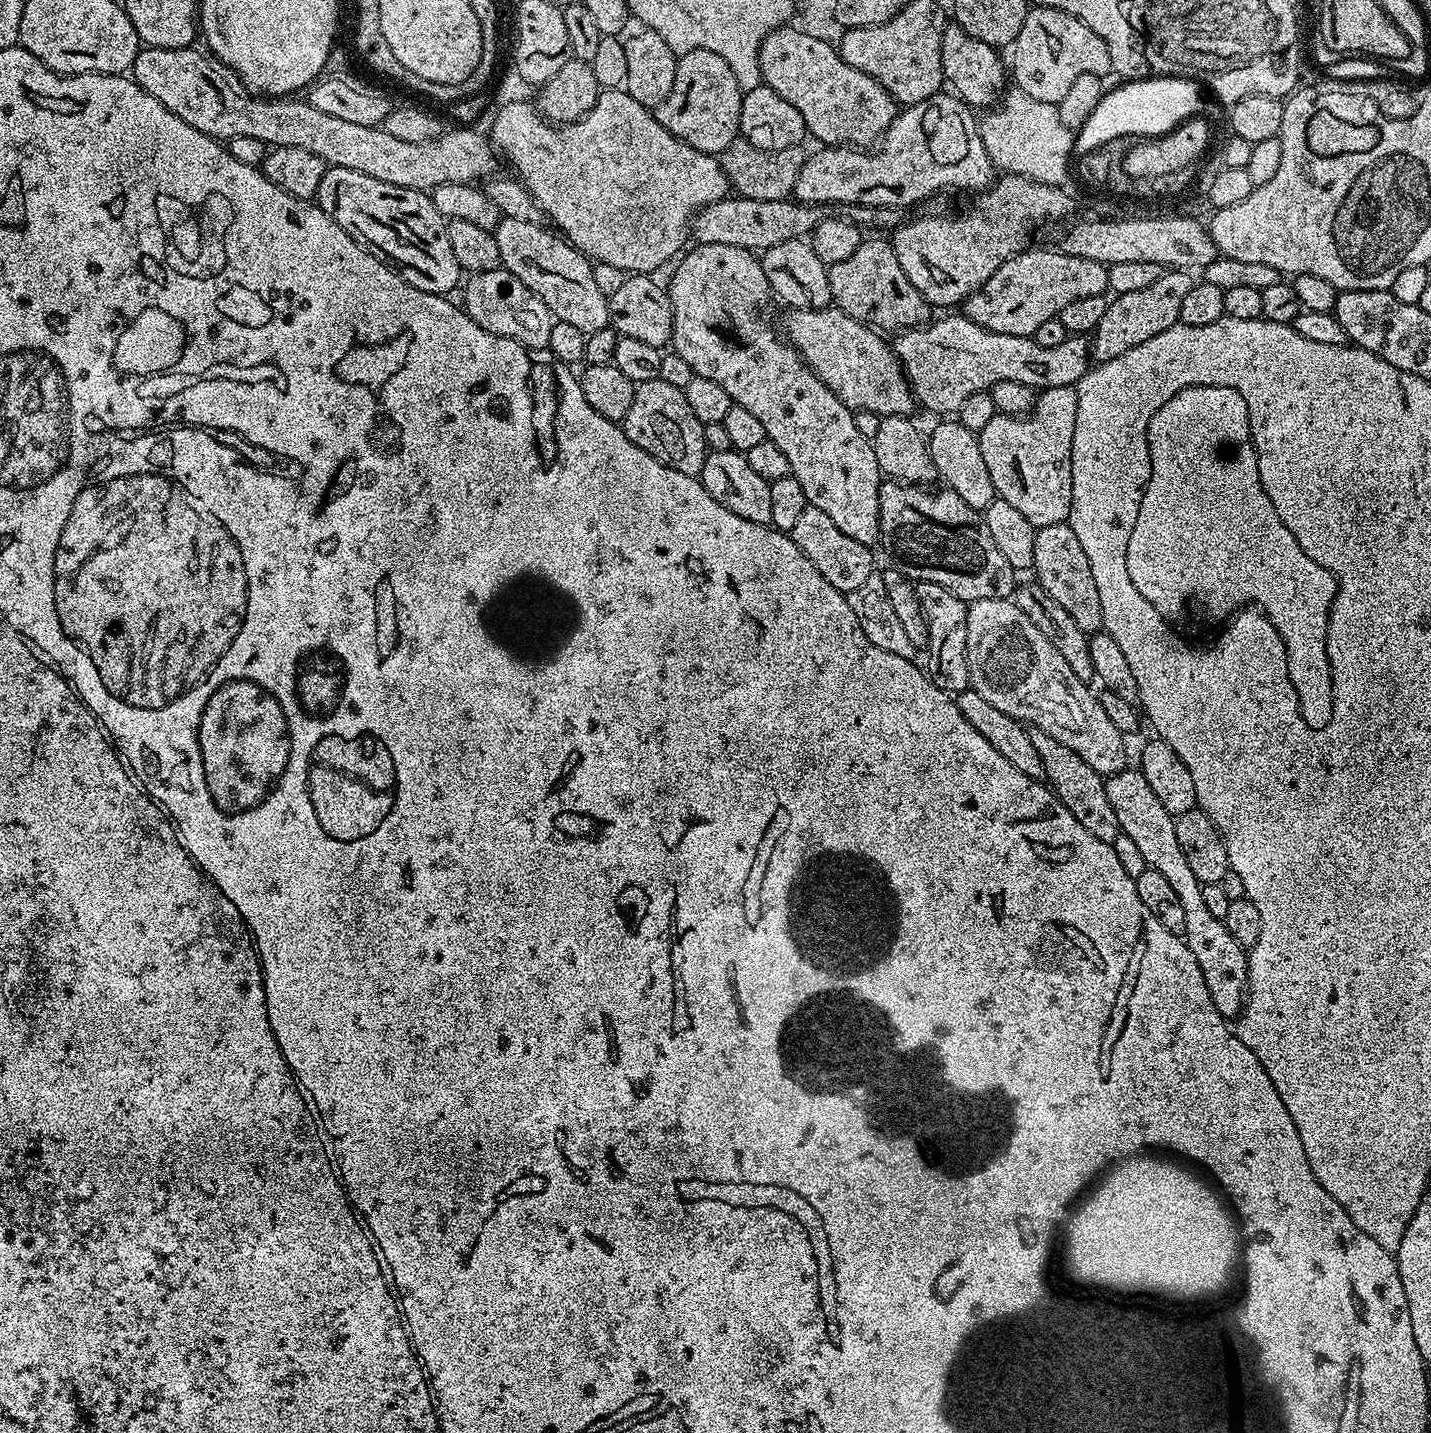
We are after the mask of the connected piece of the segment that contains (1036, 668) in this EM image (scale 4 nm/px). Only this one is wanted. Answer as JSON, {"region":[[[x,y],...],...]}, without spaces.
{"region":[[[986,598],[973,600],[968,604],[966,662],[969,689],[976,691],[983,701],[990,702],[990,706],[1002,710],[1002,714],[1010,714],[1010,718],[1025,726],[1050,734],[1050,738],[1062,742],[1062,746],[1070,746],[1070,750],[1074,750],[1074,754],[1078,754],[1078,758],[1082,758],[1086,766],[1105,778],[1124,771],[1129,763],[1128,756],[1124,753],[1125,733],[1120,732],[1114,722],[1110,722],[1106,710],[1102,710],[1099,695],[1095,691],[1092,693],[1092,688],[1079,680],[1070,670],[1069,663],[1058,654],[1057,647],[1011,599]]]}

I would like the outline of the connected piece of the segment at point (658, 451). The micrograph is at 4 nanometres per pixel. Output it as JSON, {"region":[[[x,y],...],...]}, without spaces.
{"region":[[[661,379],[636,385],[634,402],[630,402],[630,410],[626,410],[626,418],[622,422],[625,434],[630,438],[630,442],[634,442],[634,446],[646,450],[646,454],[658,458],[658,462],[678,470],[678,474],[695,477],[699,477],[710,451],[704,437],[704,426],[702,422],[698,422],[694,410],[690,410],[690,402],[686,402],[684,390],[678,386],[670,386],[670,382]]]}

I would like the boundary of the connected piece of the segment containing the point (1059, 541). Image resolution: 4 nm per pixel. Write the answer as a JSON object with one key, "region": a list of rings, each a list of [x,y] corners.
{"region":[[[1068,523],[1042,526],[1036,530],[1031,571],[1036,572],[1035,583],[1074,618],[1079,630],[1091,634],[1103,629],[1102,605],[1098,589],[1094,586],[1094,574],[1090,574],[1090,561],[1086,559],[1086,553]]]}

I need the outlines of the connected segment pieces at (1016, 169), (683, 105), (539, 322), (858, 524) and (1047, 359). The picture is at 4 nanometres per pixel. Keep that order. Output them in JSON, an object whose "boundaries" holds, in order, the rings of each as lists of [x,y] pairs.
{"boundaries":[[[[1008,90],[985,116],[988,117],[979,121],[980,137],[1001,173],[1025,176],[1043,184],[1065,183],[1068,159],[1074,156],[1074,132],[1063,124],[1055,104],[1038,102],[1038,98],[1019,90]]],[[[690,50],[676,61],[673,88],[665,100],[654,108],[654,114],[670,134],[682,142],[716,156],[740,136],[740,115],[744,93],[734,78],[734,70],[726,58],[718,58],[714,50]]],[[[503,266],[475,273],[469,280],[472,281],[463,285],[466,294],[463,309],[470,318],[474,318],[474,322],[478,322],[478,326],[482,326],[482,330],[490,330],[490,334],[495,336],[517,340],[529,350],[547,349],[554,317],[546,302],[538,298],[538,294],[534,294]]],[[[696,244],[689,247],[675,264],[676,273],[666,284],[674,310],[671,351],[690,365],[692,375],[718,382],[718,386],[730,394],[733,404],[742,406],[742,410],[750,410],[750,414],[762,422],[767,440],[774,442],[774,446],[786,454],[791,475],[798,478],[798,486],[802,486],[802,494],[806,494],[811,507],[823,510],[838,525],[838,530],[842,530],[842,534],[857,542],[875,545],[880,538],[878,494],[882,473],[874,458],[872,441],[862,438],[858,426],[854,426],[853,409],[844,405],[838,394],[834,394],[826,382],[809,370],[800,353],[777,329],[776,333],[768,328],[764,307],[770,301],[772,288],[766,282],[760,256],[738,246]]],[[[963,314],[948,316],[945,320],[936,318],[921,327],[907,329],[895,337],[894,347],[904,373],[908,375],[915,403],[932,412],[944,412],[940,414],[959,413],[962,402],[966,402],[970,394],[987,392],[998,382],[1022,382],[1034,390],[1054,386],[1070,388],[1086,375],[1090,367],[1090,340],[1087,335],[1069,334],[1066,342],[1059,346],[1038,346],[1031,336],[988,332]]]]}

